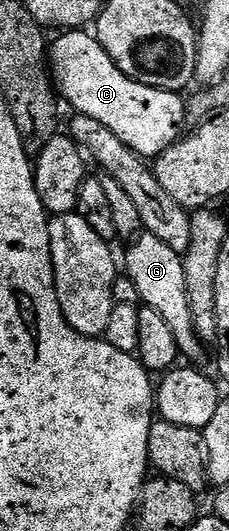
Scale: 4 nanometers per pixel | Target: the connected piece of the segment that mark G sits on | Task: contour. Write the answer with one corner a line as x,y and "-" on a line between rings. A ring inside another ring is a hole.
144,231
142,234
134,237
131,249
127,252
127,268
125,268
125,275
127,275
133,282
133,286
137,286
137,294
140,301
146,307
152,308
165,320
170,329
173,330
173,337
176,338
176,344
179,347
180,357
186,358
188,361
199,362
203,356
203,348
205,348
204,341
200,340
197,333
195,333
195,323
193,322
193,310
189,310
189,298
187,297
187,287
185,286
185,266
183,265
183,256
167,246
165,242
161,242
160,238
154,237
153,234

